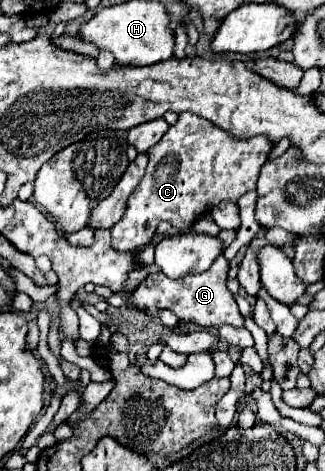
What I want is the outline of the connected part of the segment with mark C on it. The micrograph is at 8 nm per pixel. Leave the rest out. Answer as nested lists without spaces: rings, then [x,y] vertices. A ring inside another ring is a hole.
[[[181,113],[179,121],[149,149],[145,177],[131,193],[121,221],[111,227],[113,247],[117,251],[137,251],[151,243],[161,221],[171,223],[175,231],[187,231],[201,213],[221,201],[237,203],[241,195],[255,189],[259,171],[267,161],[271,147],[273,143],[265,135],[235,139],[231,133],[221,131],[199,115]]]

